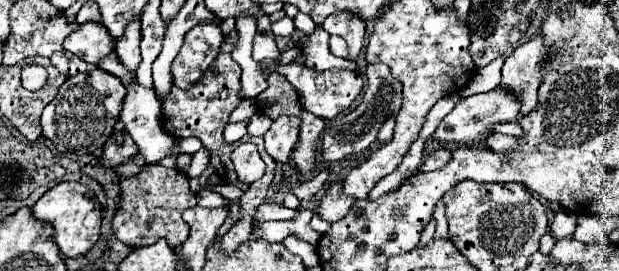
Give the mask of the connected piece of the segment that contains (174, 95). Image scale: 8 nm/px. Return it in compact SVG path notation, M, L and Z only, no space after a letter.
M234 29L222 43L220 53L218 53L218 71L212 65L212 69L208 73L204 73L204 77L200 77L200 81L196 81L196 85L192 85L192 89L180 89L180 87L172 87L168 97L162 101L162 125L164 129L178 137L198 137L202 141L202 145L206 149L210 149L210 165L216 169L216 175L224 181L224 183L234 183L236 175L232 171L232 161L230 161L230 153L232 153L232 145L226 145L224 141L224 127L228 123L230 113L240 105L242 97L240 93L240 75L242 69L238 67L238 63L230 57L230 53L234 51L238 43L238 31Z

